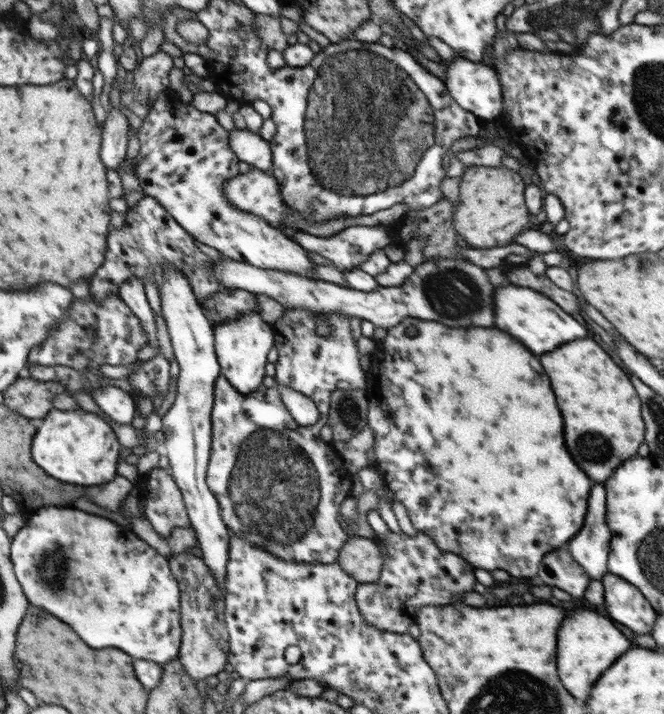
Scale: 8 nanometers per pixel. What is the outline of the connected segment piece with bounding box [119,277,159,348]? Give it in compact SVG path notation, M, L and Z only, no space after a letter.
M128 278L127 281L123 282L119 294L124 302L135 312L142 332L146 332L147 345L152 346L152 348L159 348L158 337L156 337L156 320L154 312L152 312L148 304L148 299L146 299L143 282L140 278Z

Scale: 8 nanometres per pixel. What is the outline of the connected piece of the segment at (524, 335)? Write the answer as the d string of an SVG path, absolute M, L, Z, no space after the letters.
M506 286L506 288L496 290L494 320L500 330L518 338L534 354L552 352L566 342L586 336L586 328L580 326L570 314L566 314L556 302L552 302L550 298L544 298L544 294L538 294L524 286Z

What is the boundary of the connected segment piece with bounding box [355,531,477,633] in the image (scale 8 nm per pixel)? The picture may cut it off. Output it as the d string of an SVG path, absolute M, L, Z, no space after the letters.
M417 532L416 536L391 534L381 540L387 556L379 580L360 583L355 602L362 618L378 630L406 633L416 622L416 611L424 605L447 605L459 602L464 592L474 592L476 576L474 567L453 553L439 550L432 538Z

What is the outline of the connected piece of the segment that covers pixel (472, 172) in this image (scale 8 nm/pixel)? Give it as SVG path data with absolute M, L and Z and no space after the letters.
M470 165L463 172L460 188L460 204L454 214L456 232L474 248L508 246L514 238L530 228L532 216L524 204L524 180L521 174L500 166Z

